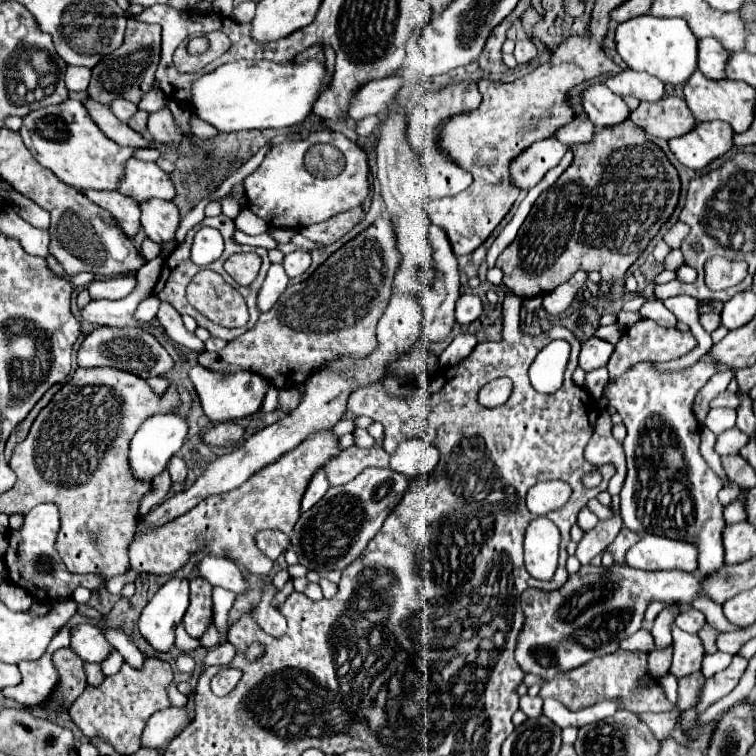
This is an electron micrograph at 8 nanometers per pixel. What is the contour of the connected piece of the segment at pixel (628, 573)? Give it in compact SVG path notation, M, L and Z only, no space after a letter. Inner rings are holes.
M613 563L607 571L603 567L581 567L575 575L569 575L567 583L557 591L525 589L521 595L521 607L525 623L517 637L515 659L523 673L539 675L541 681L549 681L559 673L577 669L587 661L609 655L619 649L619 643L641 629L643 613L651 601L663 603L689 603L701 610L707 623L715 631L737 631L741 627L725 619L721 605L703 593L695 573L687 571L639 571L627 565ZM621 633L621 639L619 639ZM537 647L551 651L557 661L537 661Z

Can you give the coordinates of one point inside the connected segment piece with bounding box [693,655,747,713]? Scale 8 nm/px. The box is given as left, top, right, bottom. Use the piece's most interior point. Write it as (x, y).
(716, 687)

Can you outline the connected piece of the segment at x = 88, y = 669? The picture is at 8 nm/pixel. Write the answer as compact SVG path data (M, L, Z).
M83 663L83 667L85 667L85 675L87 675L89 685L99 685L105 679L105 675L101 671L101 663Z

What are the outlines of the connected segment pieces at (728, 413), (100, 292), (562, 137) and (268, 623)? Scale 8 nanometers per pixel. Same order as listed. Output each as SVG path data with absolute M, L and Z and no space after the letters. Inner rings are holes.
M711 409L705 419L705 427L711 429L715 435L727 431L733 425L735 425L735 409Z
M111 277L111 279L95 279L89 285L91 299L123 299L137 285L135 277Z
M585 113L577 115L571 123L567 123L565 127L559 127L557 129L557 135L555 139L565 143L565 145L573 145L573 143L589 143L591 137L593 137L593 123L587 119Z
M272 582L267 584L262 592L261 602L255 609L255 619L259 627L271 637L283 637L287 631L287 619L275 607L271 607L271 600L277 592Z

